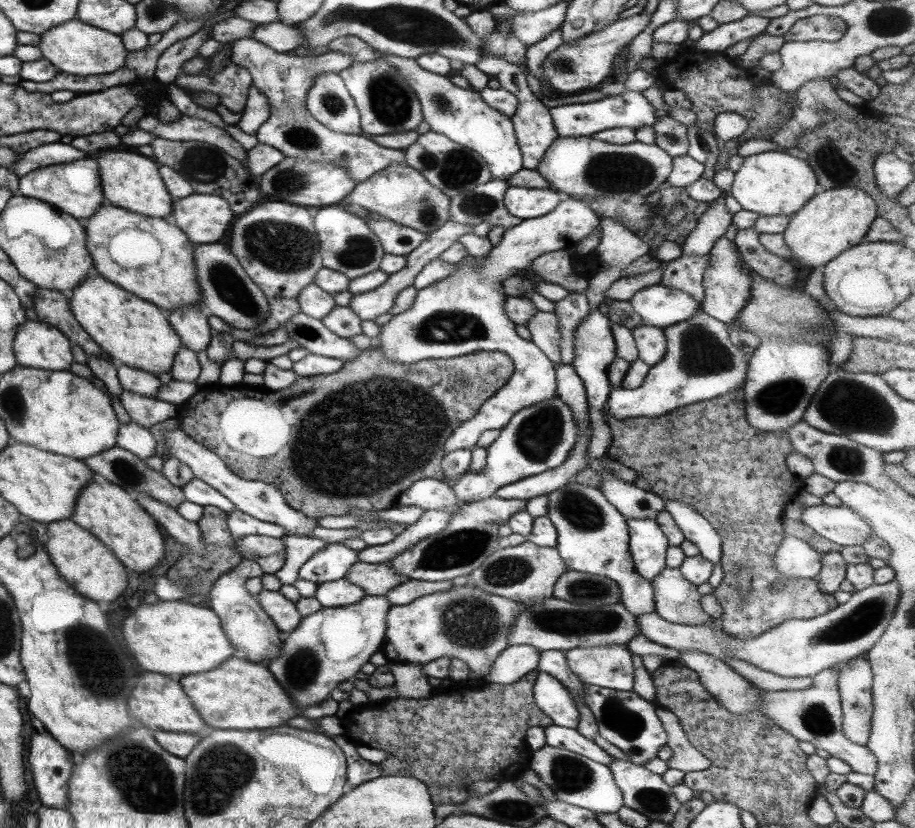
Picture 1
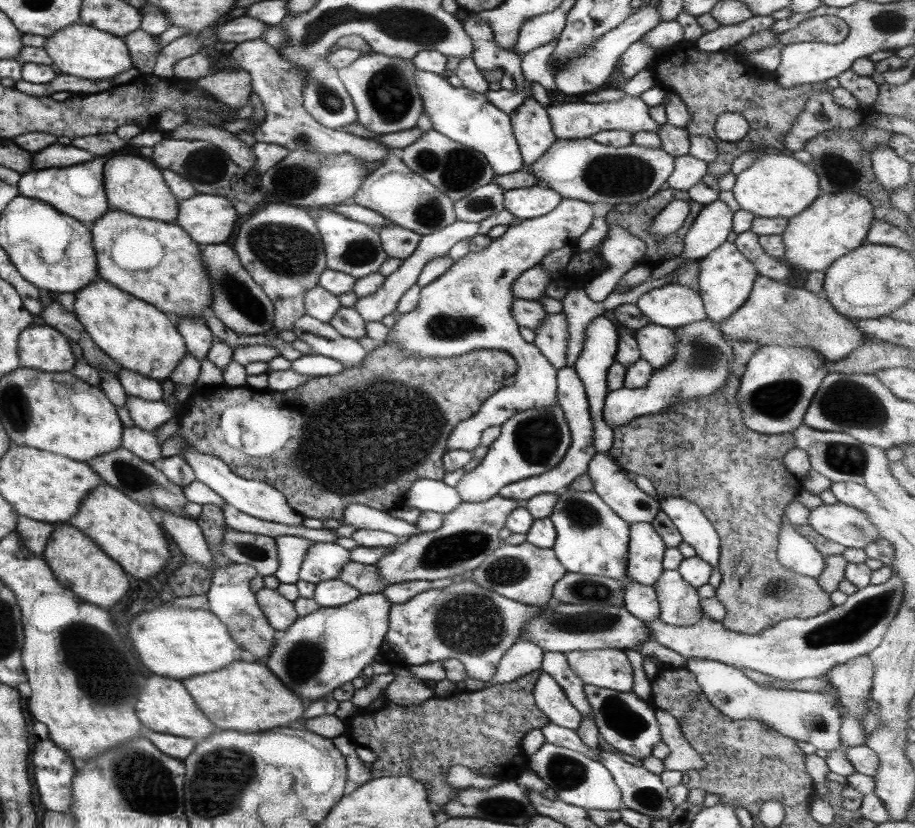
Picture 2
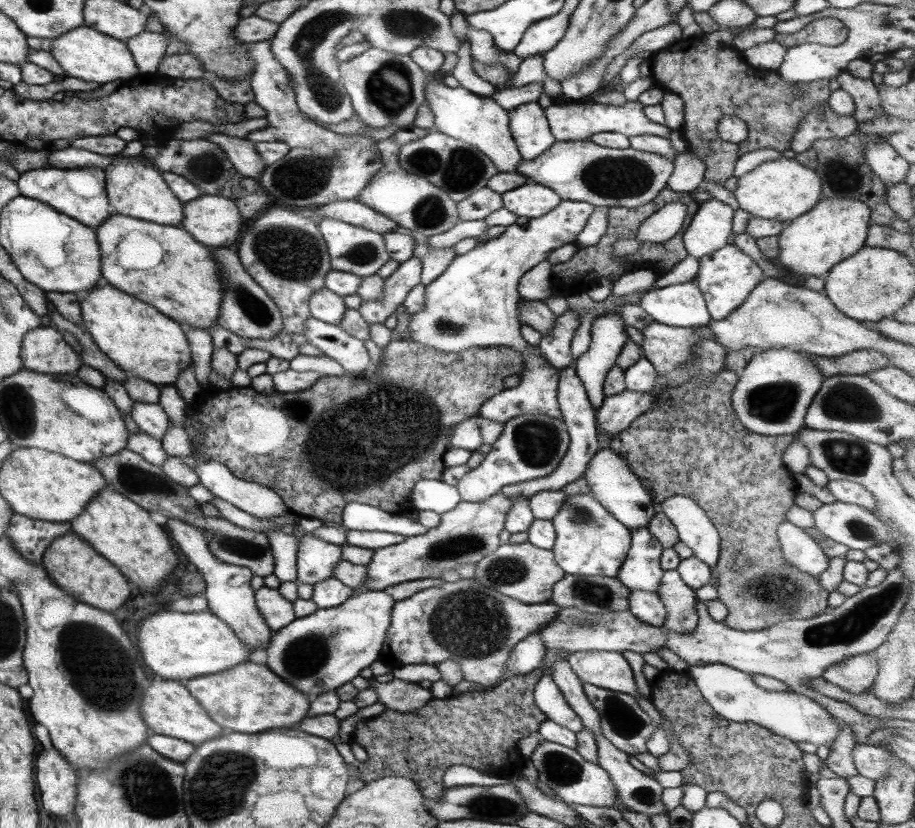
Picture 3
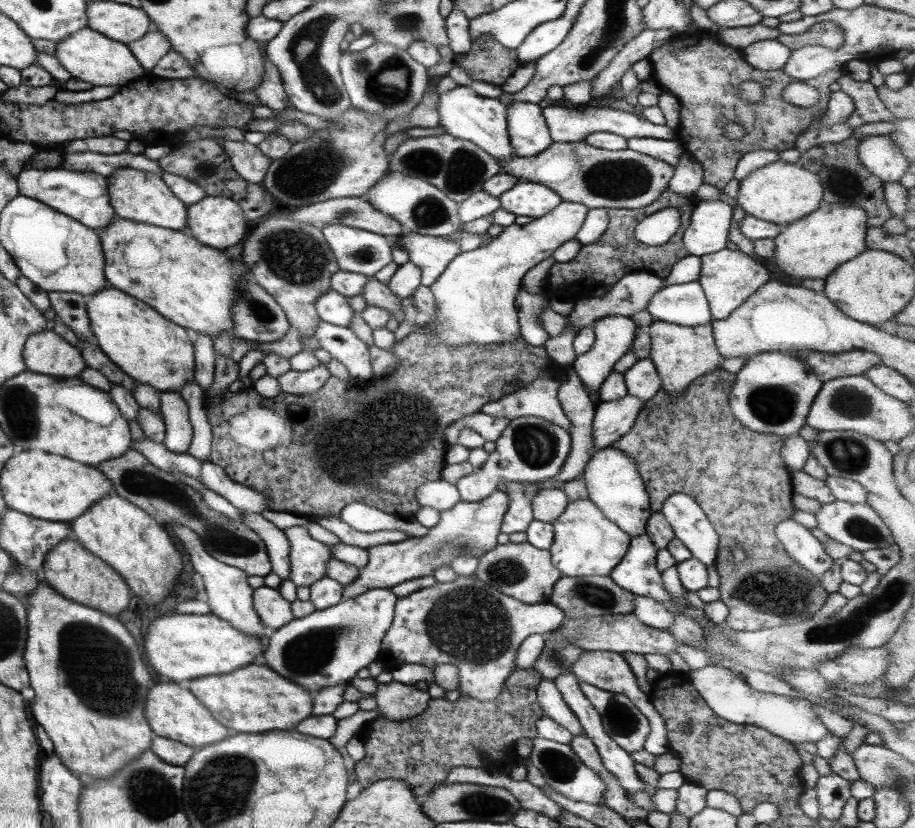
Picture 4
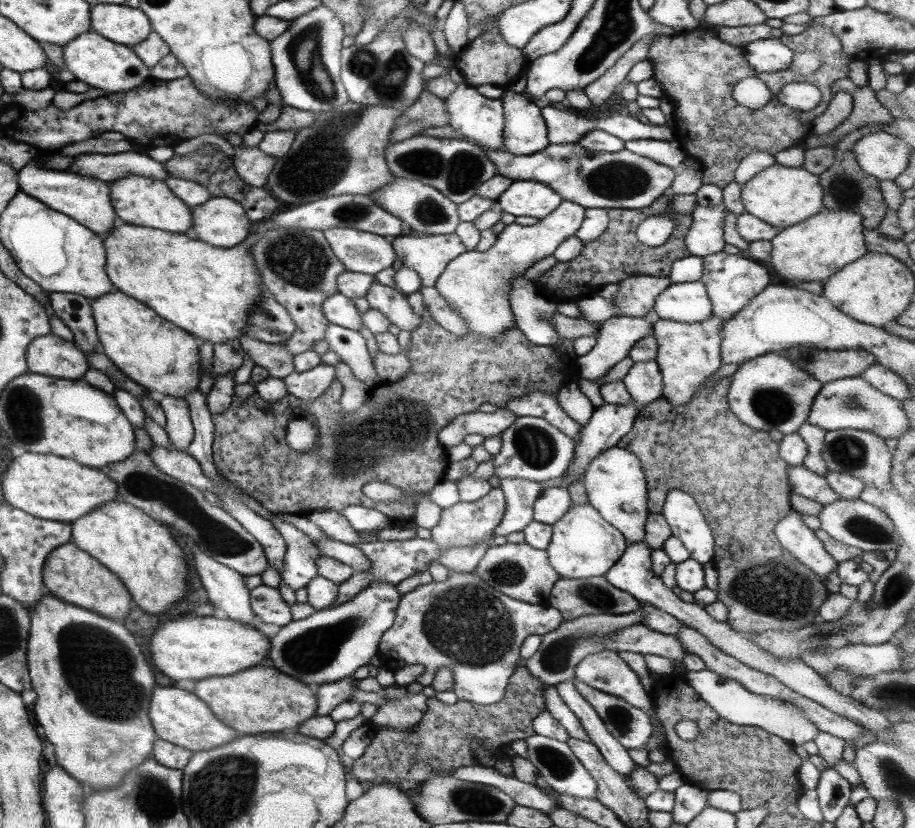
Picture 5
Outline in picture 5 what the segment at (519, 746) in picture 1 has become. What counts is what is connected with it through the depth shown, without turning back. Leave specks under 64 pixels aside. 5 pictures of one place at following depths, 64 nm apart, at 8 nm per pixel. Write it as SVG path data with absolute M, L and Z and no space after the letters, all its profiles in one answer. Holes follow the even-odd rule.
M520 663L509 678L501 700L495 704L481 706L457 699L448 705L434 696L429 697L426 699L426 711L417 725L407 730L372 726L373 740L367 744L365 753L351 764L353 776L361 786L365 786L363 790L381 782L395 782L393 785L397 789L413 799L417 796L415 786L419 786L425 778L450 776L456 768L477 764L467 736L479 740L496 757L500 757L499 750L507 748L511 740L533 736L532 720L544 710L542 686L537 678L529 674L527 667Z

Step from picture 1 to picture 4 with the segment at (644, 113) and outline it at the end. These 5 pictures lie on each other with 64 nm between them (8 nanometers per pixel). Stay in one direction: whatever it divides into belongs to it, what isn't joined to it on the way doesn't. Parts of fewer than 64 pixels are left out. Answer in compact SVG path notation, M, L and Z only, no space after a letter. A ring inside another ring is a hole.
M595 103L589 106L561 107L557 104L545 106L541 110L545 119L552 142L580 142L589 134L595 132L615 134L625 140L629 138L657 138L661 140L674 140L676 131L670 129L666 124L655 125L646 119L641 119L634 113L612 109L609 106L597 107Z

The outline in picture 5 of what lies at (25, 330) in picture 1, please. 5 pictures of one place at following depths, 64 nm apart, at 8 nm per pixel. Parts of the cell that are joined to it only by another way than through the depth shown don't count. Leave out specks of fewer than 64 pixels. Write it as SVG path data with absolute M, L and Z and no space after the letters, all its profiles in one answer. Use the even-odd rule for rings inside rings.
M50 332L33 338L26 349L28 372L33 374L77 381L83 380L89 368L85 354L75 344Z

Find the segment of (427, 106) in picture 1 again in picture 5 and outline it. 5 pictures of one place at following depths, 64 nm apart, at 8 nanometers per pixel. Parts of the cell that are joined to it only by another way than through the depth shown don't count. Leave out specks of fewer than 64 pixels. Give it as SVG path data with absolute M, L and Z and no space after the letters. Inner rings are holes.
M469 84L456 85L453 93L445 100L445 114L447 124L451 126L463 139L473 140L478 147L487 151L503 151L503 111L500 99L490 99L481 96Z

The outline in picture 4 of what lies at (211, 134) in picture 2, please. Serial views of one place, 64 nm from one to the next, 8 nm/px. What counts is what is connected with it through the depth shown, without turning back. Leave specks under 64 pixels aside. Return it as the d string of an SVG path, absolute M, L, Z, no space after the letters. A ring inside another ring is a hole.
M219 138L216 144L221 146L234 172L243 181L261 185L271 160L261 154L257 145L248 144L244 140L233 142L223 138Z

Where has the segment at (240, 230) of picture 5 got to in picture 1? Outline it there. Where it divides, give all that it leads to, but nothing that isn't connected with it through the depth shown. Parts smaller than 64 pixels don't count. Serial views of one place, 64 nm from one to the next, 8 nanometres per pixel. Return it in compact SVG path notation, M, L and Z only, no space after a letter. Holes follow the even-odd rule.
M191 193L186 198L172 200L171 213L166 221L179 228L189 242L196 246L217 243L219 238L223 238L223 234L228 232L233 222L233 214L223 198L214 194Z

